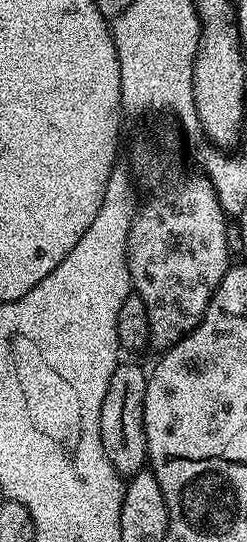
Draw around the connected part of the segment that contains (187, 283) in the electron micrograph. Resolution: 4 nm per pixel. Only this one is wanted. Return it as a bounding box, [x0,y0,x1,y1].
[129,136,231,350]

